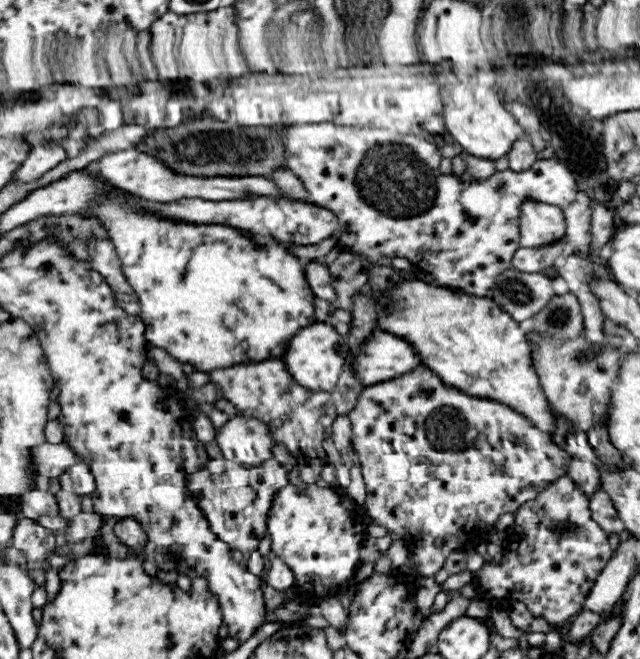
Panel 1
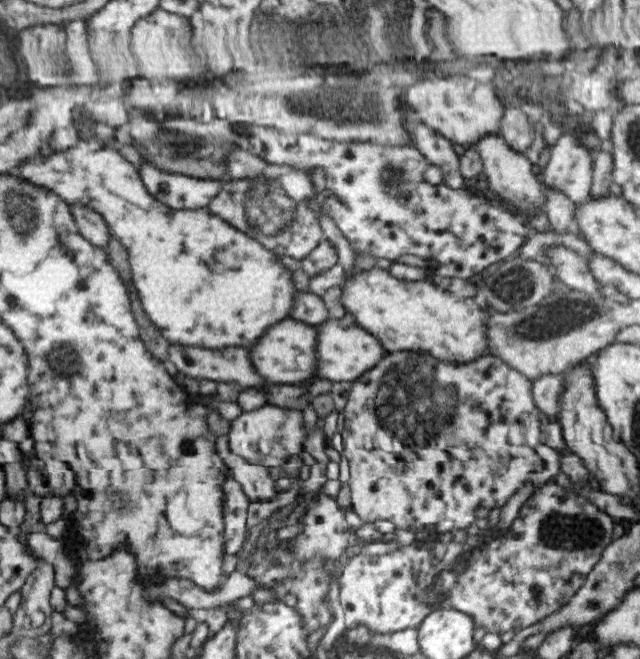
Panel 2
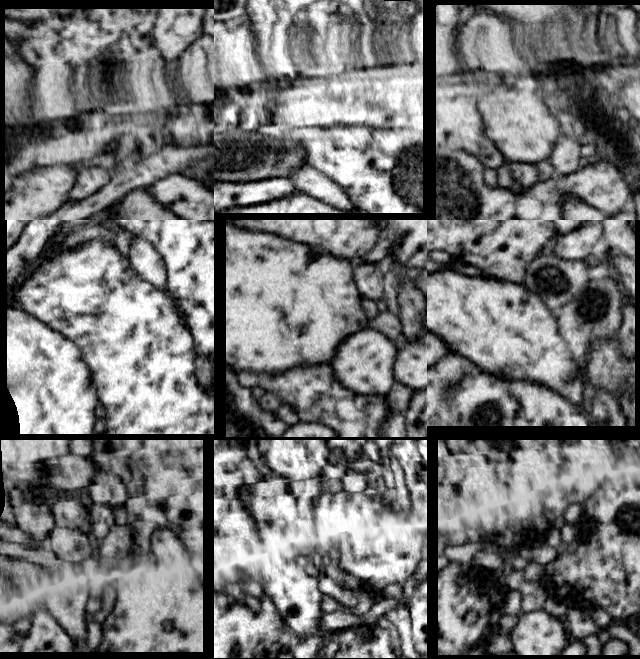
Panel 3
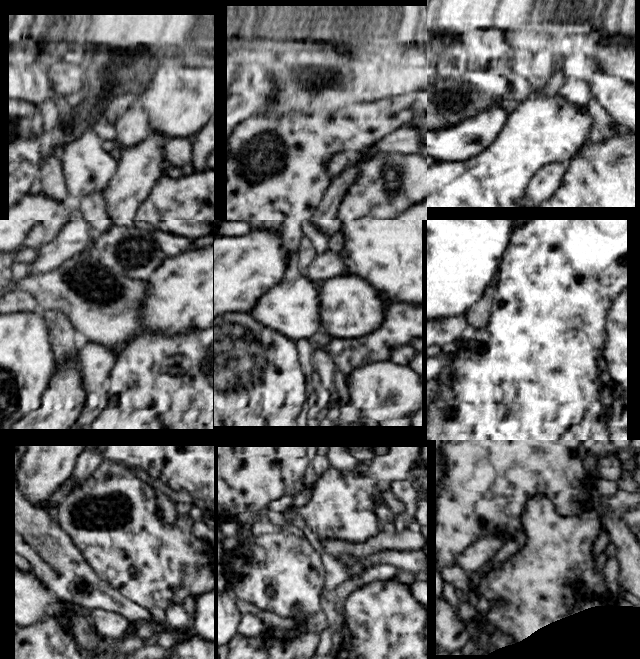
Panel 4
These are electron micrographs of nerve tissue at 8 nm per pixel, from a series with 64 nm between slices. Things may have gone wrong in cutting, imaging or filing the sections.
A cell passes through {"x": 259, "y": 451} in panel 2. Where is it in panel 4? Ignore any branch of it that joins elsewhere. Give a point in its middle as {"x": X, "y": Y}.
{"x": 383, "y": 391}

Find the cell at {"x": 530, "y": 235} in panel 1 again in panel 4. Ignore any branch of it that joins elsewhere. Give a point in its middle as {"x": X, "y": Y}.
{"x": 140, "y": 166}

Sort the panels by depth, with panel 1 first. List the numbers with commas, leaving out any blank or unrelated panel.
1, 3, 4, 2

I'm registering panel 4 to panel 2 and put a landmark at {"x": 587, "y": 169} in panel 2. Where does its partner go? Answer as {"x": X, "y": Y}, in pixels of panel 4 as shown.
{"x": 65, "y": 160}

